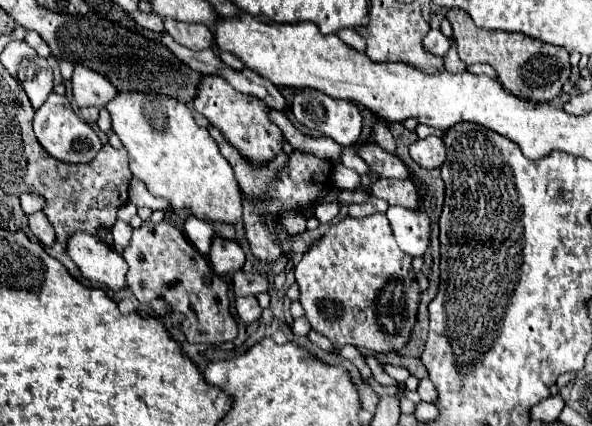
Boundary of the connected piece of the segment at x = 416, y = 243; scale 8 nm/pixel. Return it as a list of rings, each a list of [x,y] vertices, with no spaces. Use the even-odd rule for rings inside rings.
[[[390,207],[388,221],[400,249],[410,257],[424,257],[430,247],[430,217],[426,211]]]

